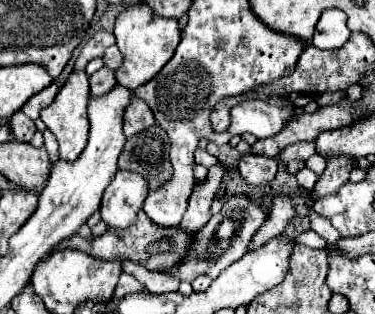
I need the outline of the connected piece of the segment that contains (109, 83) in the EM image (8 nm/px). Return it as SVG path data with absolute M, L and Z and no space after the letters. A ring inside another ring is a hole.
M103 66L101 70L97 70L91 76L91 94L93 96L107 94L113 86L115 86L115 72L111 68L107 68L107 66Z

